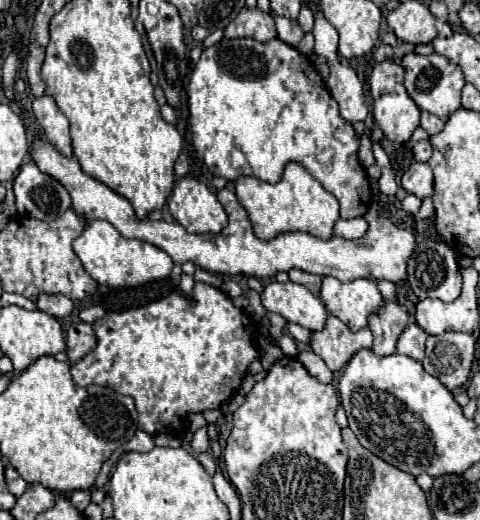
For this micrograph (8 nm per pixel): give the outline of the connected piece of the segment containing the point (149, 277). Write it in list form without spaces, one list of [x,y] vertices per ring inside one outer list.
[[[109,221],[87,223],[87,229],[75,239],[73,249],[89,275],[97,283],[111,287],[137,287],[151,281],[161,281],[167,279],[173,269],[173,261],[165,251],[139,239],[121,237],[121,233],[117,233]]]

